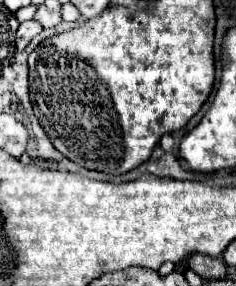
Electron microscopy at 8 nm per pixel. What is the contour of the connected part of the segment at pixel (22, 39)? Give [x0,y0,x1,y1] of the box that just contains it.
[17,20,43,50]

